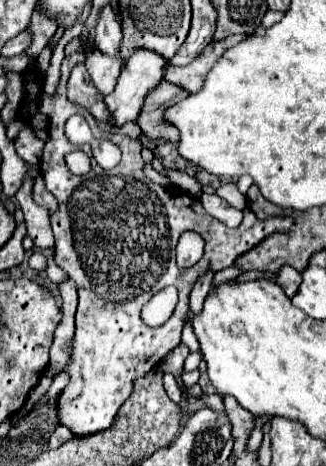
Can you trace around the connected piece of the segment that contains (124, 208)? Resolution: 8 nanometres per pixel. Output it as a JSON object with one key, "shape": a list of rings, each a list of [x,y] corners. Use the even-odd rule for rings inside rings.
{"shape":[[[74,53],[74,55],[66,57],[62,61],[62,75],[60,75],[60,83],[56,87],[56,93],[54,95],[42,93],[42,97],[38,99],[40,113],[44,113],[48,117],[48,135],[50,135],[50,139],[44,145],[42,159],[40,159],[42,177],[46,181],[46,189],[50,193],[54,193],[54,197],[60,203],[58,213],[50,215],[52,229],[54,229],[54,239],[56,239],[54,251],[56,251],[58,267],[62,267],[78,285],[78,313],[76,313],[74,351],[72,351],[72,361],[66,367],[66,371],[70,373],[70,383],[64,387],[64,391],[60,395],[60,403],[58,403],[60,423],[66,425],[76,437],[98,433],[98,431],[104,431],[106,427],[110,427],[118,407],[130,397],[134,379],[146,375],[146,371],[156,367],[174,347],[180,345],[182,327],[184,327],[184,321],[188,317],[188,295],[190,295],[190,291],[192,291],[192,287],[194,287],[194,283],[200,275],[204,275],[206,271],[220,271],[220,269],[230,267],[238,255],[250,251],[266,235],[280,233],[280,231],[284,233],[284,231],[290,231],[294,227],[292,217],[272,215],[272,217],[260,221],[248,207],[243,210],[244,217],[238,227],[234,227],[234,229],[226,227],[224,223],[220,223],[218,219],[210,217],[204,211],[200,199],[194,201],[184,193],[172,193],[172,191],[152,183],[150,179],[146,179],[144,173],[142,173],[144,159],[140,157],[142,141],[132,139],[128,135],[116,135],[116,139],[112,137],[112,141],[122,149],[122,161],[118,163],[118,167],[114,167],[110,171],[102,169],[94,161],[90,145],[72,145],[64,135],[64,123],[72,115],[80,113],[90,123],[90,129],[92,129],[94,137],[104,137],[104,133],[98,129],[98,121],[86,109],[72,105],[66,97],[66,81],[70,77],[70,71],[76,63],[82,63],[82,61],[84,61],[84,55],[80,55],[80,53]],[[74,149],[80,149],[86,155],[90,155],[92,169],[90,169],[88,175],[78,177],[78,175],[68,171],[64,157]],[[184,231],[196,231],[206,241],[202,261],[198,261],[196,267],[188,267],[188,269],[180,269],[176,265],[176,243],[178,243],[180,233],[184,233]],[[168,285],[174,285],[178,289],[178,295],[180,295],[178,305],[176,305],[172,317],[164,325],[148,327],[142,321],[140,311],[150,301],[150,297],[154,293],[162,291]]]}

